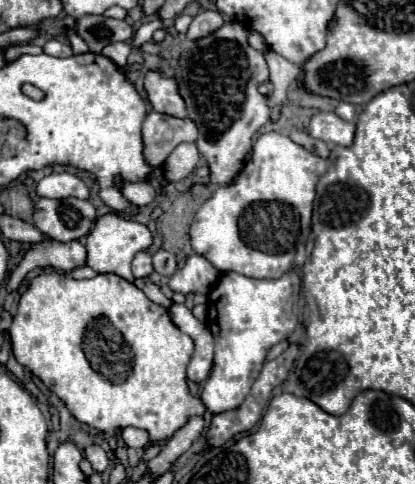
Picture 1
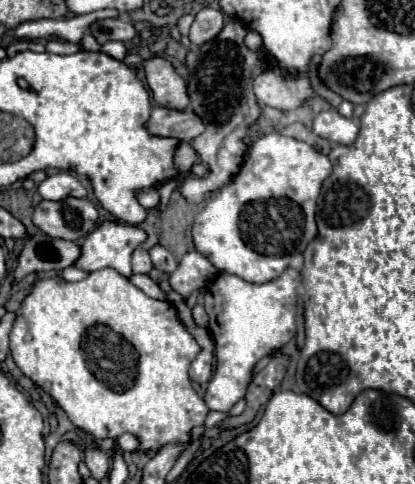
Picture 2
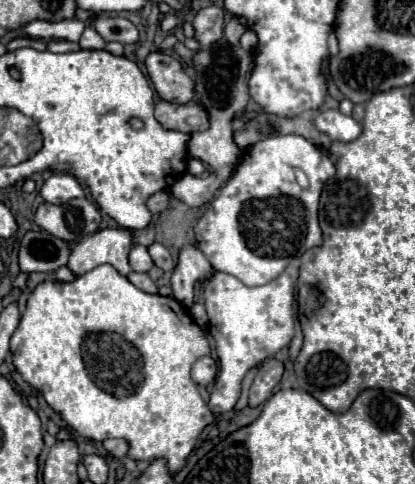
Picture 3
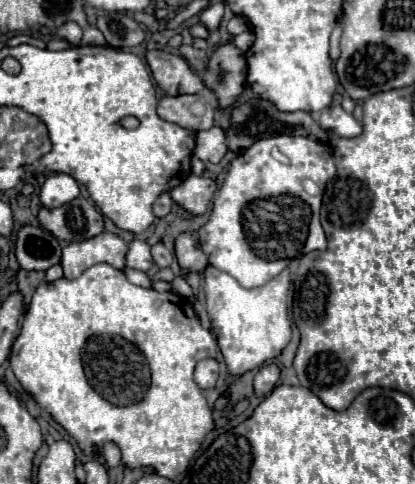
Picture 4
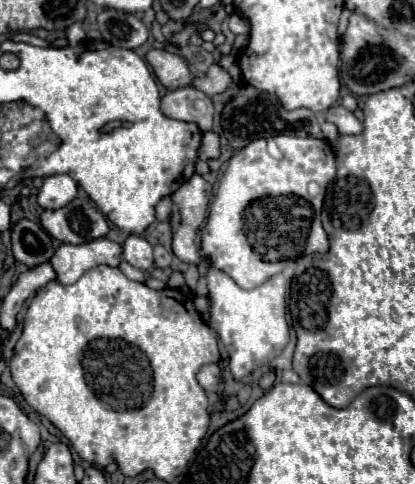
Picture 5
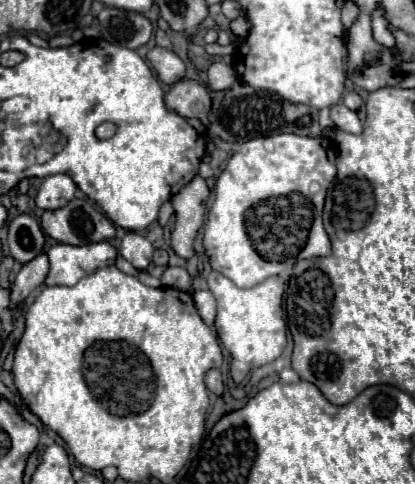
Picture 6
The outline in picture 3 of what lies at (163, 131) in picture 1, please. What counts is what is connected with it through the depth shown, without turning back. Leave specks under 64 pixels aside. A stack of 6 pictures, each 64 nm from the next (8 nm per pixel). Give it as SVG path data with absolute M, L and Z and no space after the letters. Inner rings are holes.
M158 100L154 116L164 128L180 130L186 134L202 132L208 128L208 112L198 100L192 100L188 104Z

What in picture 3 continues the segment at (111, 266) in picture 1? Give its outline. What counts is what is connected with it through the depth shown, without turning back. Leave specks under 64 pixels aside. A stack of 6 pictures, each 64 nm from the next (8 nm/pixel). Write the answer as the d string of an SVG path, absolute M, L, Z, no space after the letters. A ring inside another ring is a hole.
M104 228L92 236L86 236L70 248L68 268L74 276L82 276L100 264L112 264L120 274L128 274L128 252L132 248L132 238L128 230Z

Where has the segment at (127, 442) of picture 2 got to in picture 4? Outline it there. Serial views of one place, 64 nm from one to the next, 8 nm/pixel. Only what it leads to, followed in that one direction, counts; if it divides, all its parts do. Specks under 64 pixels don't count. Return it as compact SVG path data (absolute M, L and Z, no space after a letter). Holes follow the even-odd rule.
M106 443L103 450L103 456L108 468L120 465L120 450L114 443Z

